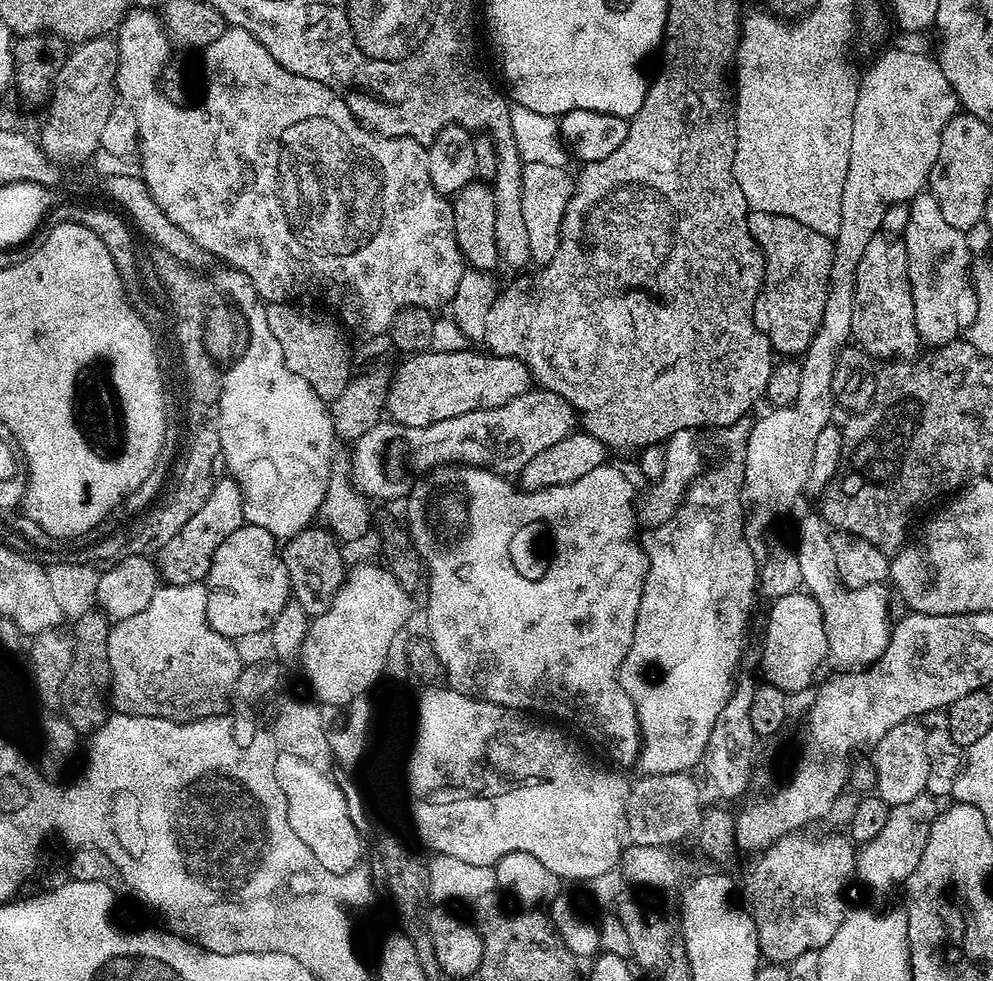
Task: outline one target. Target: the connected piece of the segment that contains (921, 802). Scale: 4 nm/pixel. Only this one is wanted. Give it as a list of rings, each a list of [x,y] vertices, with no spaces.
[[[925,794],[910,802],[902,802],[889,807],[886,826],[870,842],[859,845],[856,853],[858,880],[864,884],[896,884],[903,885],[920,857],[922,847],[922,826],[927,826],[938,815],[937,801]]]

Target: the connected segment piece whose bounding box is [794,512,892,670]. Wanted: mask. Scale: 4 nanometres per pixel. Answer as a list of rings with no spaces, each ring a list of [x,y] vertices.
[[[818,512],[806,515],[798,524],[794,547],[798,566],[801,567],[802,586],[805,591],[811,593],[812,597],[819,604],[823,611],[823,629],[826,630],[826,640],[829,659],[836,662],[844,670],[858,670],[868,667],[874,661],[880,660],[882,654],[888,649],[891,636],[892,617],[888,610],[887,587],[881,584],[870,586],[848,588],[842,583],[838,574],[837,558],[832,548],[832,529]]]

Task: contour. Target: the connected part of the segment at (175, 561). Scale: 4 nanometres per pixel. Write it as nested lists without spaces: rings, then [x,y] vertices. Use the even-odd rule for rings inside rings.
[[[229,476],[219,477],[214,483],[206,506],[202,506],[202,510],[198,510],[198,514],[190,518],[190,522],[186,522],[182,530],[178,530],[178,534],[174,534],[174,538],[170,538],[170,542],[166,542],[166,546],[155,557],[154,563],[161,581],[174,586],[207,581],[210,563],[213,562],[216,550],[245,523],[244,501],[244,495],[236,480]]]

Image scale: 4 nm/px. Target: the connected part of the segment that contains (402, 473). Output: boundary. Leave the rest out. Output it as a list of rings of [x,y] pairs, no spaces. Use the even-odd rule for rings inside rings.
[[[529,390],[518,394],[518,398],[510,398],[510,402],[502,406],[475,408],[454,418],[442,418],[442,422],[434,422],[430,426],[402,426],[384,418],[379,424],[370,426],[370,430],[366,430],[362,438],[354,441],[351,447],[353,450],[350,479],[352,485],[363,496],[367,496],[369,501],[376,502],[376,500],[396,500],[404,495],[407,497],[413,491],[412,472],[431,473],[445,465],[466,464],[469,468],[485,468],[505,478],[512,478],[542,450],[549,449],[556,442],[572,435],[577,424],[578,413],[572,404],[556,392],[543,390]]]

